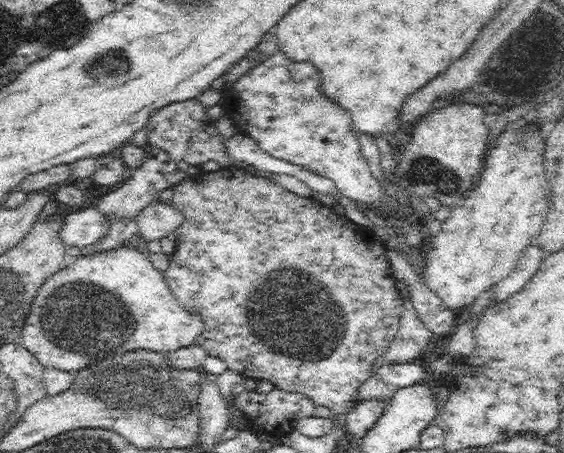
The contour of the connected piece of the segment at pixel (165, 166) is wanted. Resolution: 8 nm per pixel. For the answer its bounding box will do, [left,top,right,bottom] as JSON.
[96,144,188,218]

